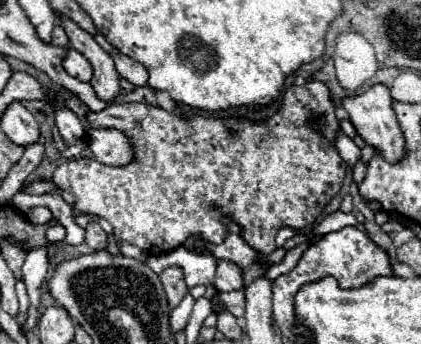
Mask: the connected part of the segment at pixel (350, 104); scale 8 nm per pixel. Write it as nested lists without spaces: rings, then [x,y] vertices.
[[[375,84],[369,90],[365,90],[363,94],[349,96],[343,100],[343,108],[349,112],[351,124],[355,126],[357,134],[369,146],[373,146],[377,152],[381,152],[381,156],[387,162],[397,164],[397,160],[401,160],[405,156],[405,138],[403,138],[403,132],[399,128],[399,122],[397,122],[397,116],[393,112],[391,104],[393,104],[393,98],[389,94],[389,88],[383,84]]]

